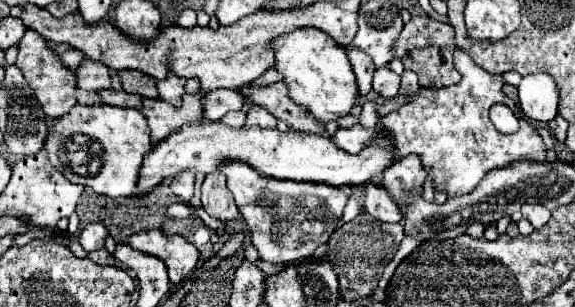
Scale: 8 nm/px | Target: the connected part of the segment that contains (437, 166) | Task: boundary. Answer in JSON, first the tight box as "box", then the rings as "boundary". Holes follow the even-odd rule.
{"box":[332,47,546,197],"boundary":[[[460,47],[454,51],[454,65],[462,75],[460,83],[444,89],[420,87],[410,103],[382,117],[376,127],[366,129],[362,125],[354,125],[352,129],[338,129],[338,133],[332,137],[334,145],[350,155],[358,155],[374,137],[384,133],[394,145],[396,159],[416,153],[422,159],[422,167],[432,173],[432,187],[436,191],[444,191],[448,197],[470,193],[492,169],[502,169],[522,159],[544,163],[546,145],[538,131],[522,115],[520,107],[502,93],[502,77],[486,73]],[[494,103],[510,107],[510,111],[520,117],[520,127],[516,133],[500,133],[492,125],[488,111]]]}

